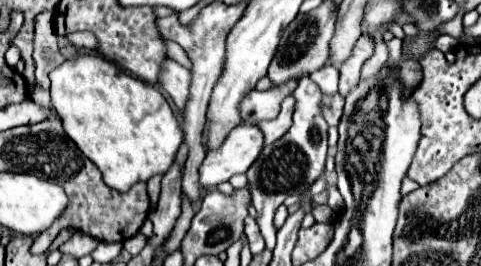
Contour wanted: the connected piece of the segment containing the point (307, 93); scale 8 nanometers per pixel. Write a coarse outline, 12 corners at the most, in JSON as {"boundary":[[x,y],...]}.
{"boundary":[[302,77],[292,127],[246,173],[268,249],[288,195],[324,173],[322,91]]}

